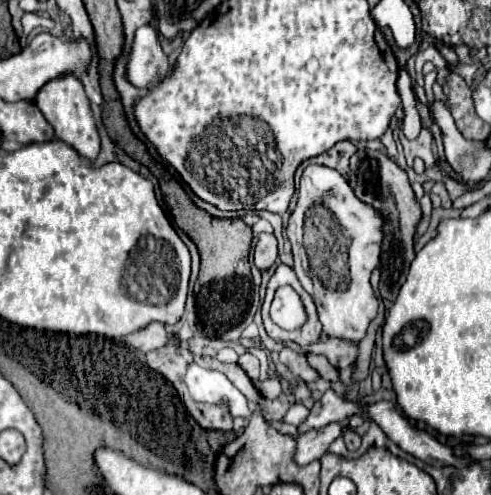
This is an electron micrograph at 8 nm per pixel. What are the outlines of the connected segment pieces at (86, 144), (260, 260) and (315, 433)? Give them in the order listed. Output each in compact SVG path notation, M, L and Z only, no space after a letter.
M63 74L63 78L55 78L55 80L47 82L35 96L35 104L39 106L39 110L43 112L47 122L53 126L55 136L59 140L73 146L87 160L95 160L95 156L99 154L99 134L95 128L95 118L91 114L89 98L87 98L79 78L75 78L73 74Z
M261 232L255 246L255 266L267 270L277 260L277 238L273 234Z
M329 424L323 430L309 430L307 434L301 434L297 438L295 462L303 466L313 460L319 460L323 454L327 454L327 448L339 436L341 436L341 424Z

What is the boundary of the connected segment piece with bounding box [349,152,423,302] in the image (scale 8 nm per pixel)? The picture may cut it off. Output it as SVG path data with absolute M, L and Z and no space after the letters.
M375 152L375 156L371 160L363 160L359 154L351 156L351 176L349 182L355 188L355 194L359 200L373 204L377 208L383 208L383 214L389 218L389 224L383 226L385 238L383 238L383 252L381 252L381 298L383 300L395 300L407 274L397 274L397 272L407 272L409 264L415 258L415 244L413 244L413 236L417 232L417 226L421 222L421 206L413 194L411 182L407 178L407 172L403 168L397 166L395 160L391 160L387 154L383 152Z

